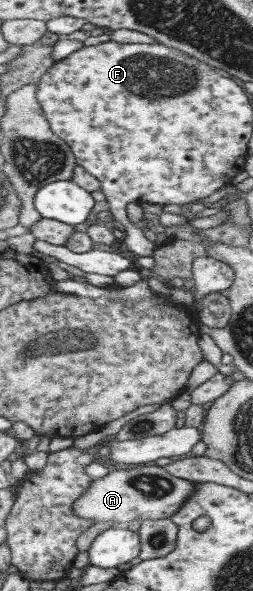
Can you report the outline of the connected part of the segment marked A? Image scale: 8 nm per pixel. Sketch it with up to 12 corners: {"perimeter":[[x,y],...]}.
{"perimeter":[[154,464],[108,471],[72,504],[118,526],[176,514],[192,482]]}

